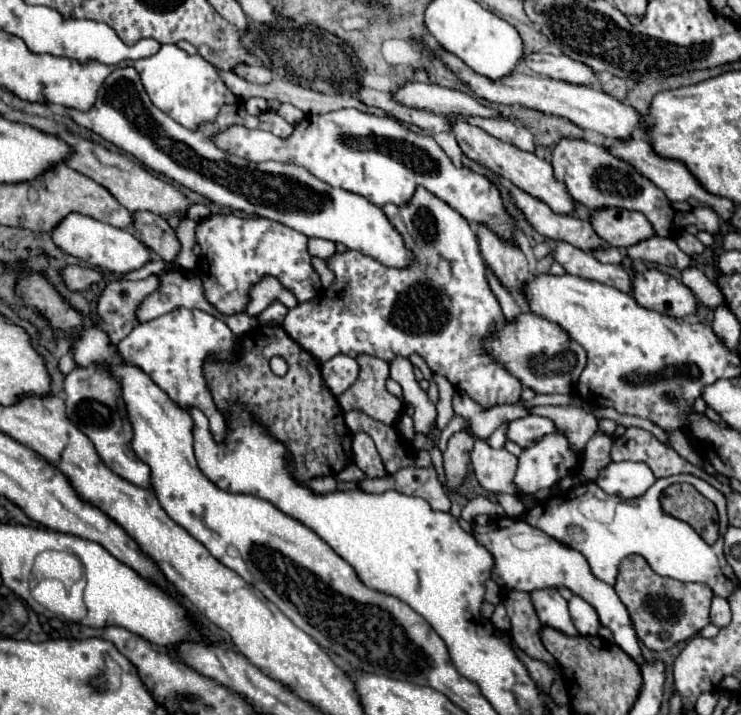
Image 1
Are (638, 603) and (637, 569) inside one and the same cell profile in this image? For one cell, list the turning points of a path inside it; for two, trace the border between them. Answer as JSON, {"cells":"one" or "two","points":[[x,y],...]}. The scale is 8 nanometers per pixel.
{"cells":"one","points":[[642,594]]}

